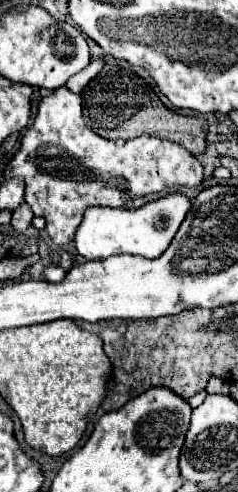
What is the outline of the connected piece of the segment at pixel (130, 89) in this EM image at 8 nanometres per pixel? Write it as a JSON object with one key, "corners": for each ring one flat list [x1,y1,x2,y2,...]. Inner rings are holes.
{"corners":[[105,64,101,72,83,88,83,114,91,130,109,140,129,140,141,134,165,138,181,144,191,154,201,154,205,150,205,132,207,120,195,116,181,116,161,104,153,88,135,72,125,70,117,64]]}

